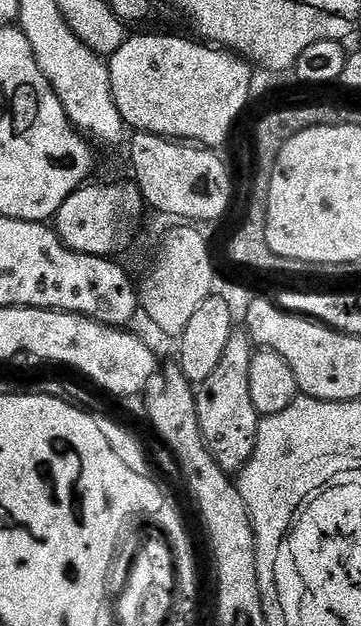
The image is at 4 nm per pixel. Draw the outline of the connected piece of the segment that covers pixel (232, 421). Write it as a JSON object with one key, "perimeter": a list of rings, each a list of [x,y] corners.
{"perimeter":[[[234,328],[231,339],[216,365],[195,389],[195,411],[199,419],[199,431],[219,467],[230,475],[236,475],[251,459],[257,442],[259,415],[251,400],[251,359],[255,352],[253,341],[244,328]]]}

